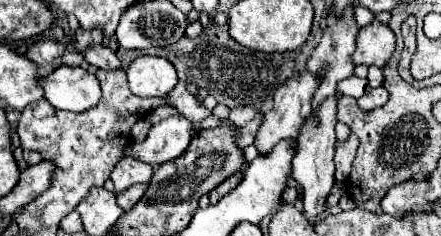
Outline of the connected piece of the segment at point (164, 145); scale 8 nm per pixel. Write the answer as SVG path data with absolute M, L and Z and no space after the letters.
M168 117L152 125L142 143L132 143L124 151L150 165L160 165L180 157L192 141L192 123L184 117Z

